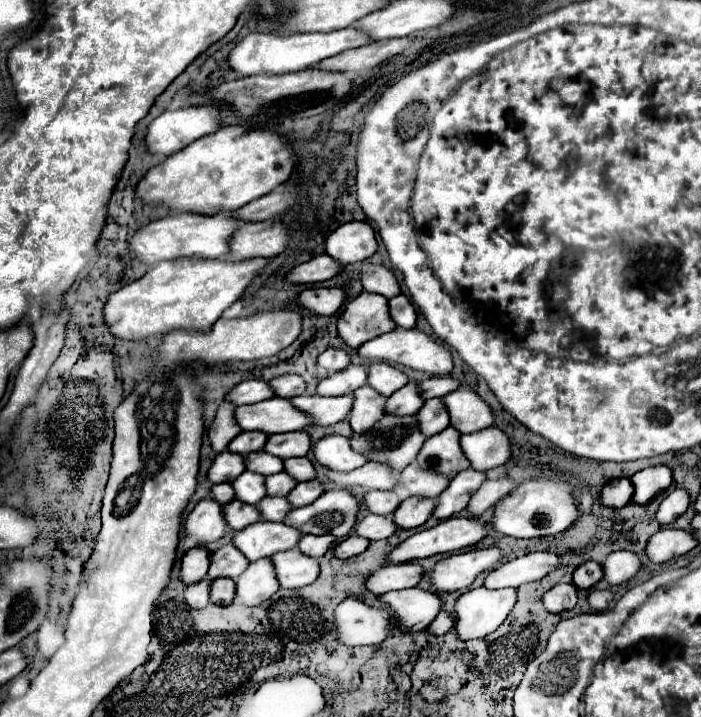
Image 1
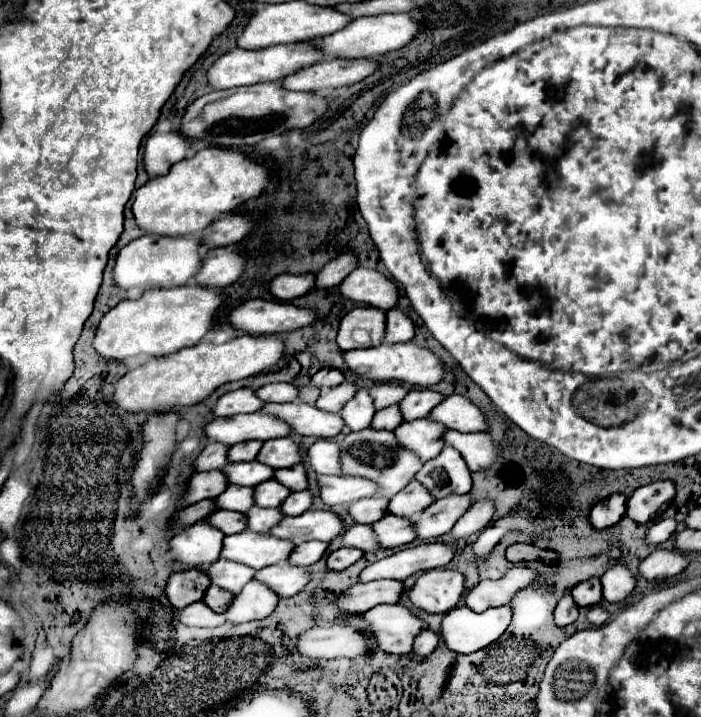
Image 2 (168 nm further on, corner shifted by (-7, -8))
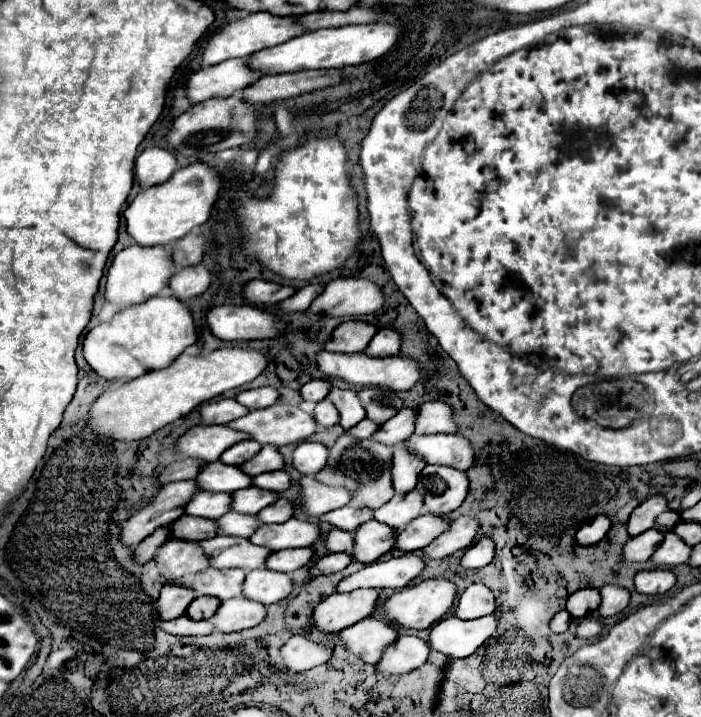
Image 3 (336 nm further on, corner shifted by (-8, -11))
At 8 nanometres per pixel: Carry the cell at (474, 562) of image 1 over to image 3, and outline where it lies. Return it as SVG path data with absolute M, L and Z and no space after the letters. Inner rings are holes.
M429 579L429 581L421 581L419 585L413 587L405 587L397 593L393 593L391 597L387 597L383 601L383 611L385 611L385 621L401 625L405 629L427 629L433 623L437 623L453 605L455 599L455 585L447 579Z

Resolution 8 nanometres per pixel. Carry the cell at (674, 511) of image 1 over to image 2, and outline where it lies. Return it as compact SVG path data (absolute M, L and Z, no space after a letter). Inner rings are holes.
M664 518L660 522L656 522L650 530L648 530L648 542L652 544L660 544L664 540L668 540L674 532L676 532L678 522L674 518Z

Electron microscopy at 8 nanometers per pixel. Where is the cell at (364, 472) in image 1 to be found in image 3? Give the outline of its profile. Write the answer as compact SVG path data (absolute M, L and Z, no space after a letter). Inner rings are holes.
M311 475L299 479L301 487L301 507L309 517L321 517L333 509L339 509L349 503L351 495L343 487L325 487L317 483Z

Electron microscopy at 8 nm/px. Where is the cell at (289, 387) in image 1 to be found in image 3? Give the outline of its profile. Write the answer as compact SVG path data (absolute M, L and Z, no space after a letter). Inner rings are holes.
M259 387L259 389L253 389L253 391L241 391L235 401L245 405L247 409L263 409L263 407L269 407L273 405L275 401L279 399L279 393L275 387Z

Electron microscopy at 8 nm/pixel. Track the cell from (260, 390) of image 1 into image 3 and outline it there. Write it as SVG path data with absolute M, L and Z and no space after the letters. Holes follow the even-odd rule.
M221 399L215 403L203 403L199 413L201 413L203 425L225 425L233 419L247 415L249 409L239 405L235 399Z

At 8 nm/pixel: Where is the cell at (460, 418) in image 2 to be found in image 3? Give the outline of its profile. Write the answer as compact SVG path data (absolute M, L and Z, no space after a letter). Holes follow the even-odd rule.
M429 401L417 407L415 415L415 433L433 435L433 433L455 433L457 425L453 421L453 409L443 401Z

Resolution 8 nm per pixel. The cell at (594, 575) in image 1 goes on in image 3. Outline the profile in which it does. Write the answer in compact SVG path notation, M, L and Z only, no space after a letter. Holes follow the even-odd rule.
M581 589L567 599L567 611L573 619L579 619L593 613L599 607L599 603L601 603L601 595L597 589Z

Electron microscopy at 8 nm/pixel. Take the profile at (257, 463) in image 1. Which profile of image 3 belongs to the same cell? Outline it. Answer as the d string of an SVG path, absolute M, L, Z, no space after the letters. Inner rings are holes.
M213 461L213 463L201 465L195 481L201 491L227 491L229 493L229 491L249 487L253 479L235 465L225 465L221 461Z

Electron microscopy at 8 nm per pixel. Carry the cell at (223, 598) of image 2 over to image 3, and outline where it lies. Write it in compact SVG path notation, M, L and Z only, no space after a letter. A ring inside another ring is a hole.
M197 597L197 599L193 599L191 605L187 607L185 615L189 615L189 617L195 619L195 621L209 619L209 617L217 611L219 605L221 605L219 599L213 599L213 597Z

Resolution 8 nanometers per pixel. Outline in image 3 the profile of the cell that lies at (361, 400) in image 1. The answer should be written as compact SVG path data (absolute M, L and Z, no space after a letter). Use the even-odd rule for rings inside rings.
M333 387L329 391L327 399L331 399L331 403L337 407L337 411L339 411L339 423L341 423L341 427L345 431L349 427L357 425L357 421L365 419L365 409L361 407L361 401L357 399L355 391L341 391L341 389Z

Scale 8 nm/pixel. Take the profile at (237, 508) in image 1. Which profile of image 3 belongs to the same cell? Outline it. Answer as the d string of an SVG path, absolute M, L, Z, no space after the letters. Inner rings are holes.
M181 515L181 519L169 525L169 535L181 541L201 541L201 539L213 537L213 533L217 533L215 521L191 517L191 515ZM203 533L209 533L209 535L203 535Z

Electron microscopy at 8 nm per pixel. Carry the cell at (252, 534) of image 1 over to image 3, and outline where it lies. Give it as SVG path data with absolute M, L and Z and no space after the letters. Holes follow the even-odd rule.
M217 535L211 539L199 541L197 545L207 555L209 565L215 569L239 567L245 571L253 571L253 569L265 567L265 559L271 553L271 551L265 551L265 547L257 547L249 543L249 539L227 537L227 535Z

